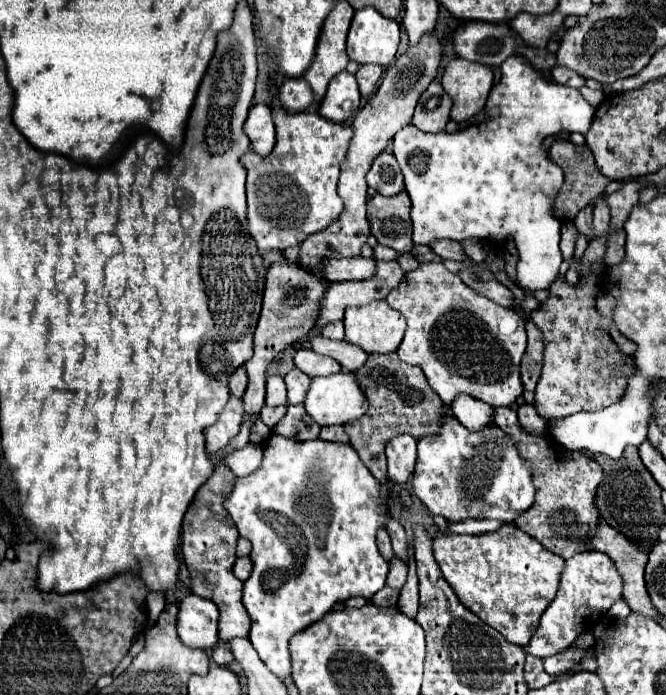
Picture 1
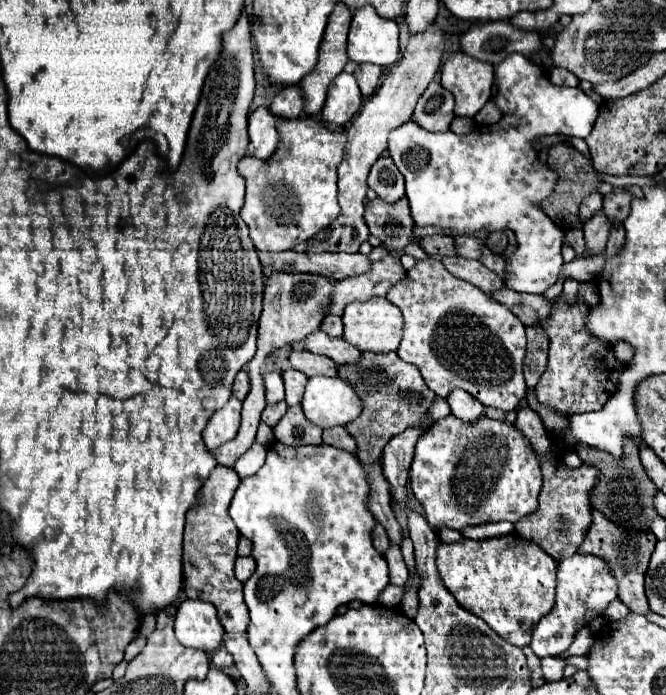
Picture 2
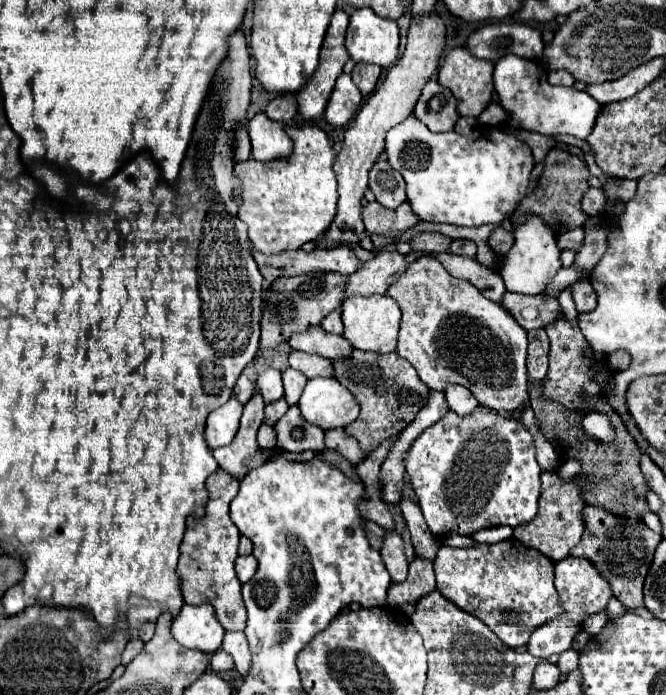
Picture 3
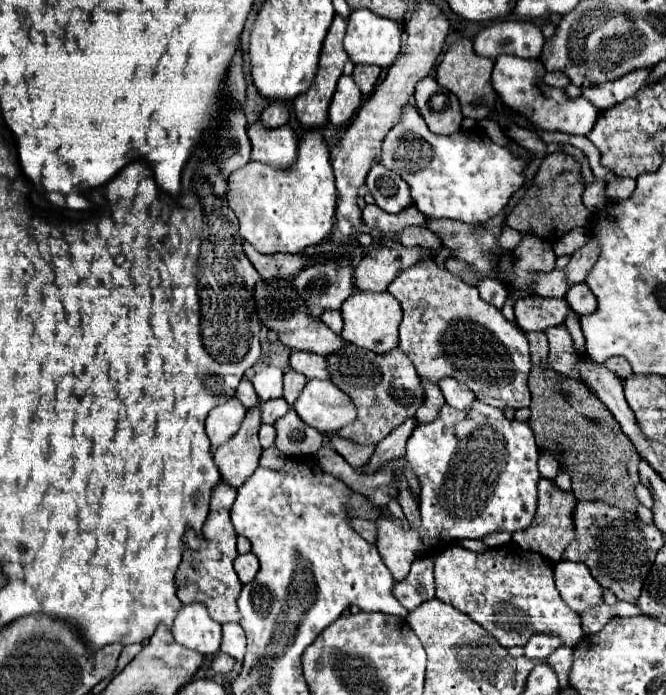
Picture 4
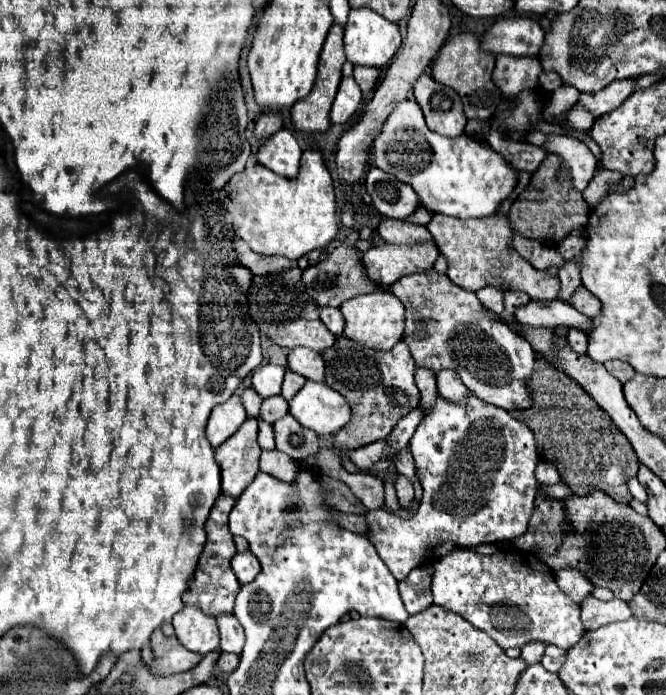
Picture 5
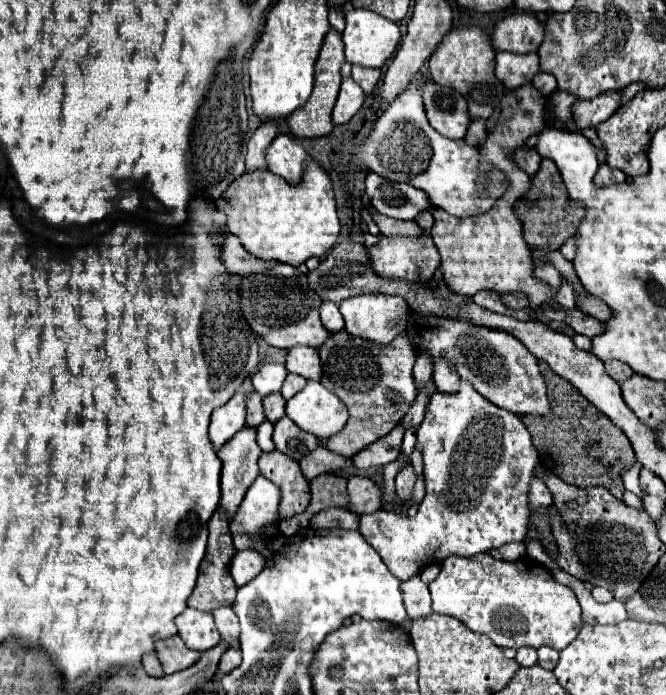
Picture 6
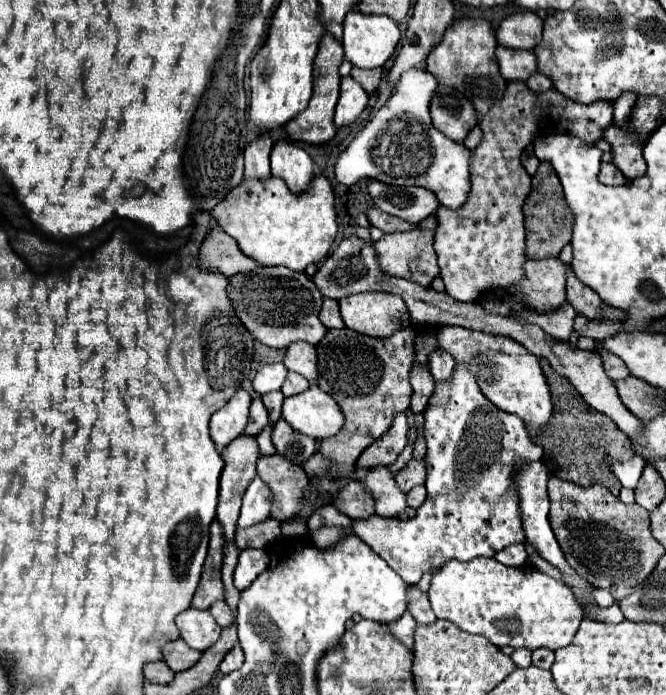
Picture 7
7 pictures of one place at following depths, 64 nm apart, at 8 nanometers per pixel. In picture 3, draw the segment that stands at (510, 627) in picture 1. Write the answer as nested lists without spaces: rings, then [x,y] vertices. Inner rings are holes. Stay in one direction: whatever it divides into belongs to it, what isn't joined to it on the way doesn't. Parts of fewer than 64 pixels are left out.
[[[514,542],[476,544],[472,548],[442,546],[434,560],[436,588],[460,610],[484,620],[510,648],[526,646],[530,634],[564,614],[554,588],[554,562],[534,548],[528,552]]]

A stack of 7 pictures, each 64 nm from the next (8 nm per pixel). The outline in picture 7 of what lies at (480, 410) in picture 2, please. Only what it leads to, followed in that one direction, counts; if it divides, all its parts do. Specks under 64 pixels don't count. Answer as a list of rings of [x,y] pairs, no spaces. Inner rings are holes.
[[[436,348],[428,358],[428,368],[436,380],[448,380],[452,376],[454,358],[446,350]]]

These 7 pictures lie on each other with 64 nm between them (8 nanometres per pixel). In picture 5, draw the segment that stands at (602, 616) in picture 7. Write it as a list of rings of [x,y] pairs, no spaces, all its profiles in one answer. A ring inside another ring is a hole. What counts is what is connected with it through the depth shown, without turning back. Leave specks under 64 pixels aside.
[[[588,596],[584,600],[584,606],[582,606],[582,624],[586,630],[596,630],[608,622],[614,622],[614,620],[626,620],[630,618],[630,608],[626,602],[614,598],[610,602],[602,602],[602,600],[596,600],[594,596]]]

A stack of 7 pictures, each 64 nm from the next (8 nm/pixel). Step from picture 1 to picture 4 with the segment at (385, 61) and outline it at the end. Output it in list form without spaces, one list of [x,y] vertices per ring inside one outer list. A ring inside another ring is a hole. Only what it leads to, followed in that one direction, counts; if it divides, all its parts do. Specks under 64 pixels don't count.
[[[352,10],[344,50],[354,64],[390,66],[400,52],[400,26],[372,10]]]

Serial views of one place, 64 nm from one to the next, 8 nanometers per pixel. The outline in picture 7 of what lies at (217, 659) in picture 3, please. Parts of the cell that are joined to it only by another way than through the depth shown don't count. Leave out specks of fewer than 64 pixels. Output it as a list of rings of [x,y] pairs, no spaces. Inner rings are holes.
[[[236,644],[236,646],[224,656],[224,660],[222,660],[222,664],[220,664],[220,672],[222,672],[222,674],[230,674],[230,672],[234,672],[234,670],[240,670],[242,664],[244,664],[244,654],[242,654],[242,648]]]

